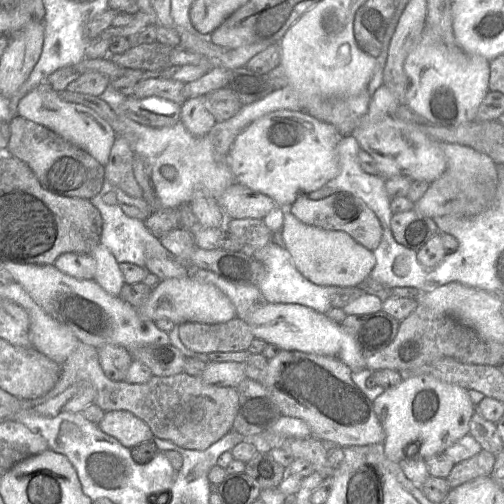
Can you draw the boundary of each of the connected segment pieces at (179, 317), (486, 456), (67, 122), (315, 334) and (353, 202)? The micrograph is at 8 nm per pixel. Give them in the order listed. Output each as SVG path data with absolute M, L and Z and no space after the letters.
M192 274L182 278L161 280L146 301L136 309L149 320L166 318L175 325L185 322L220 323L237 316L234 305L222 291L213 284L196 280Z
M481 450L470 459L455 464L447 477L451 489L479 477L489 477L495 463L495 455Z
M47 80L19 100L17 114L48 128L66 141L86 151L105 168L116 139L112 127L92 109L80 103L61 100L58 92L52 89Z
M263 301L250 311L245 322L254 337L264 340L267 344L276 345L280 350L335 357L347 365L352 372L366 369L363 351L354 338L340 324L307 306Z
M336 192L316 201L301 196L289 207L289 212L306 225L325 230L343 231L370 251L378 247L382 238L382 227L375 213L361 198L349 192Z

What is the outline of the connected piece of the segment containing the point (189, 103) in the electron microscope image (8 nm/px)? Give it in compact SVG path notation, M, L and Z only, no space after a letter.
M205 95L187 99L181 106L180 121L195 137L207 135L216 121L206 106Z

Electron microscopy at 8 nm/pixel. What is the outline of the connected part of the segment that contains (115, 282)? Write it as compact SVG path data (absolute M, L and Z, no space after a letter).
M98 244L91 255L96 262L94 280L109 294L119 296L124 282L119 263L105 246Z

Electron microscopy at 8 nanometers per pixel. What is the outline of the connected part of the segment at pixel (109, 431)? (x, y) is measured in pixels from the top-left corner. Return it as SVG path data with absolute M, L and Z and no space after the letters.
M125 410L105 412L97 425L105 434L129 449L154 438L151 429L144 421Z

